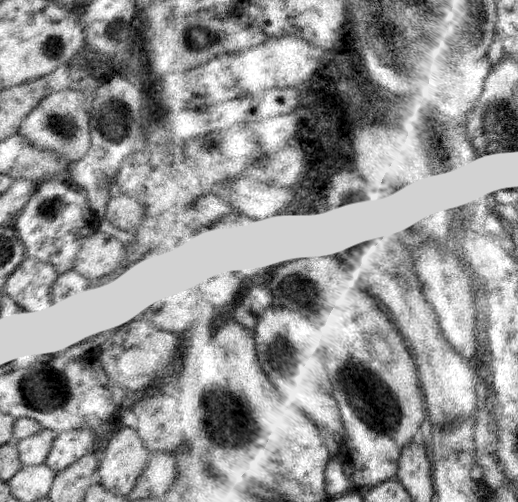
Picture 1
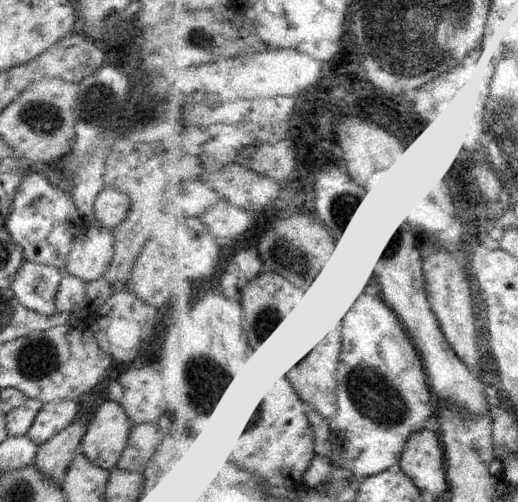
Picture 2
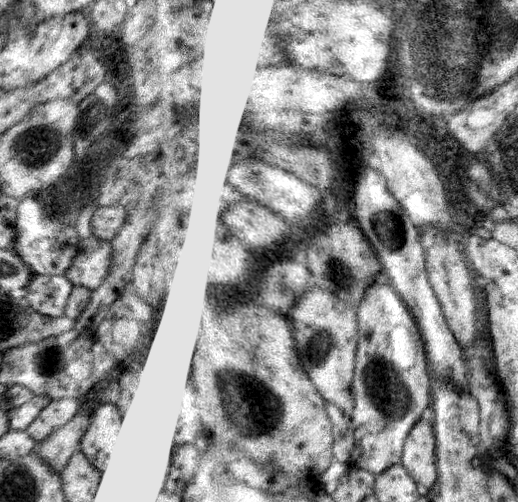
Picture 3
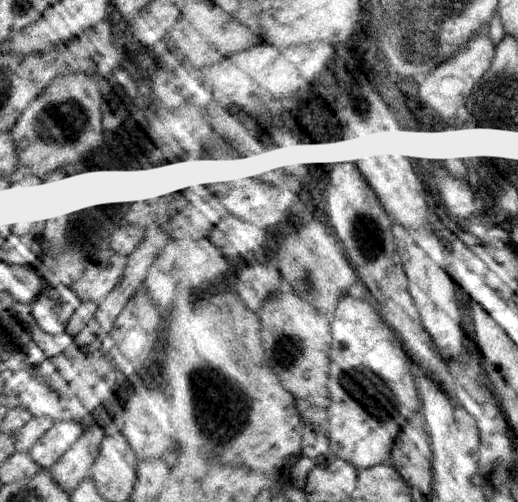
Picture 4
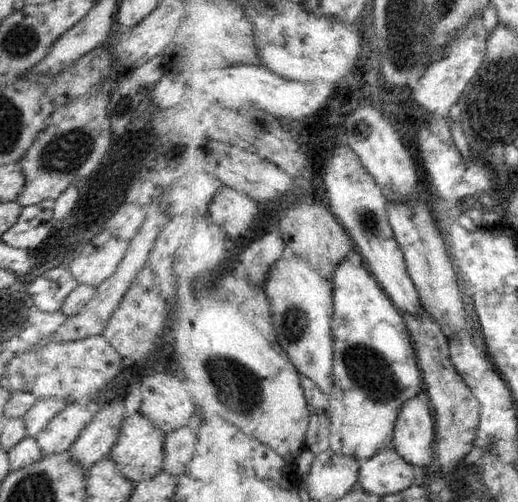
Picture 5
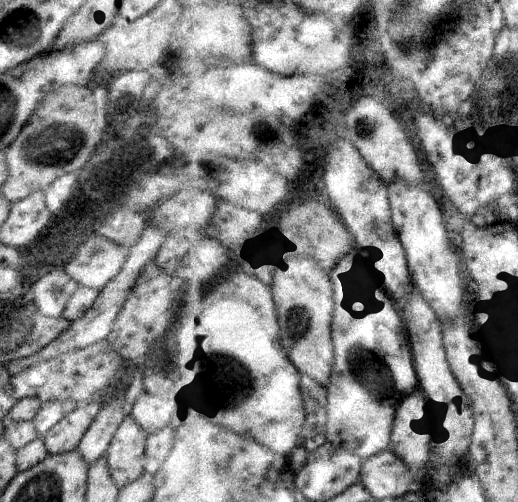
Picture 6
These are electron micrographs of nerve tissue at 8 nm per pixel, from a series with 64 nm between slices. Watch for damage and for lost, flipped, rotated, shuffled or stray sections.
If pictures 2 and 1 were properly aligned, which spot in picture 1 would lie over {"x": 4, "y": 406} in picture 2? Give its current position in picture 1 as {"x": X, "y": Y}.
{"x": 19, "y": 433}

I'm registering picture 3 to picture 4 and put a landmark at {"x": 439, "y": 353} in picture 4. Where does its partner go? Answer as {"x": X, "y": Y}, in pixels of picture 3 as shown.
{"x": 453, "y": 338}

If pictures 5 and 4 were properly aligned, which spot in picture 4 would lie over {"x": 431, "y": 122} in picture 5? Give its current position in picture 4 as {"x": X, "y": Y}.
{"x": 436, "y": 117}

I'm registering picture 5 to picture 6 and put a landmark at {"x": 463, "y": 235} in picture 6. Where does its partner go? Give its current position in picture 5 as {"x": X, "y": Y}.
{"x": 456, "y": 234}

